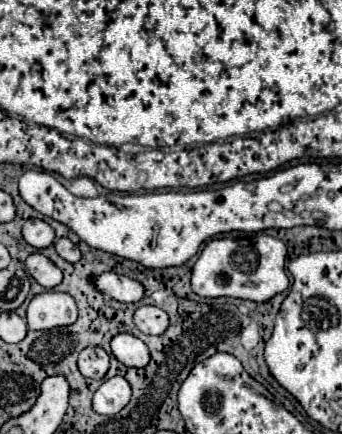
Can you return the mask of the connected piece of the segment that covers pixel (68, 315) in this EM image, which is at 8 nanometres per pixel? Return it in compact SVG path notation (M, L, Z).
M46 291L36 295L28 305L28 329L30 331L46 331L54 327L68 327L76 323L78 309L74 299L68 293Z

